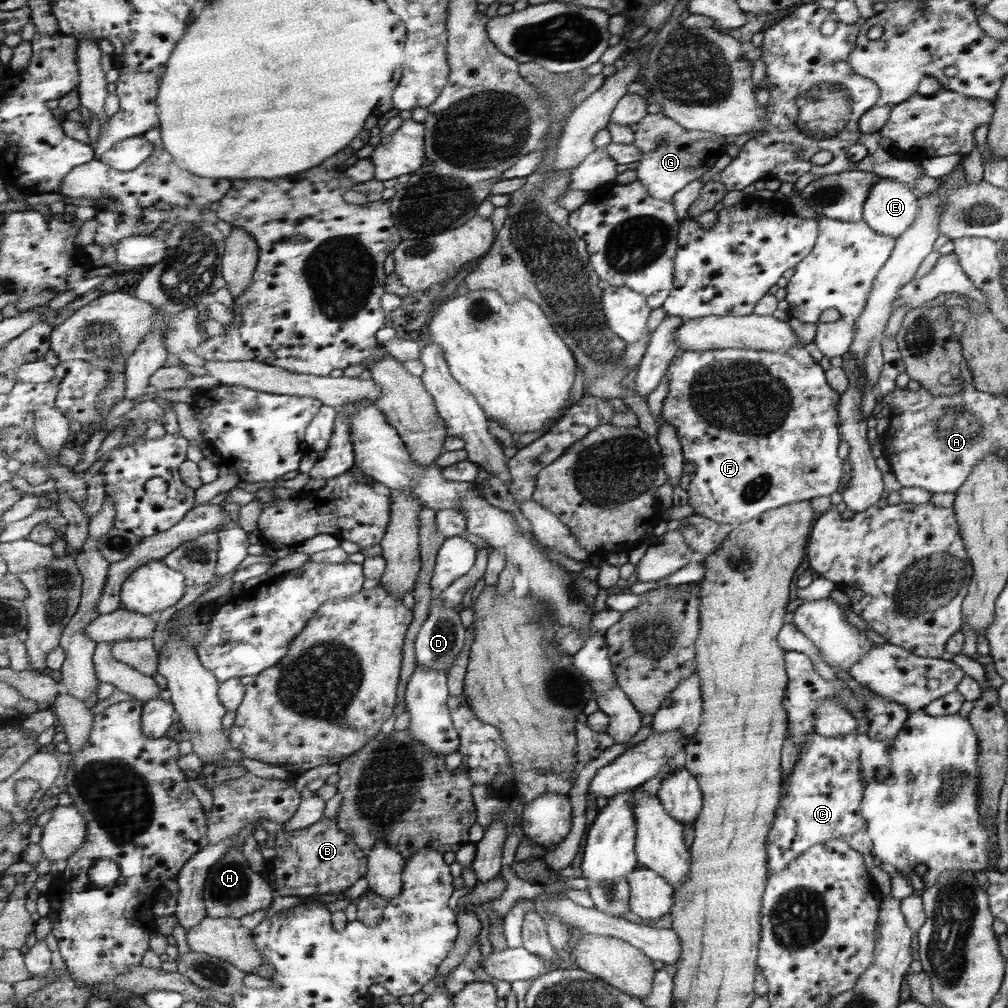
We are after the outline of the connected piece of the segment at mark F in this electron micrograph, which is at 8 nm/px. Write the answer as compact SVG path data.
M805 346L794 347L788 351L788 353L774 353L768 351L756 351L756 350L740 350L740 349L724 349L718 351L707 351L707 352L689 352L684 351L680 355L676 355L672 362L669 364L669 368L667 371L667 378L670 379L668 383L668 395L664 399L663 407L661 409L662 416L667 420L667 423L670 423L672 426L676 427L677 437L679 438L682 450L683 457L685 458L686 463L696 464L696 472L694 472L691 476L691 482L689 484L689 488L686 492L688 492L688 503L694 509L696 515L702 515L714 522L720 524L731 524L733 526L737 526L742 524L743 522L748 522L754 519L757 519L758 516L764 514L766 511L772 511L774 509L783 507L785 504L797 503L799 500L806 500L816 498L818 496L830 496L830 494L834 494L834 492L838 492L840 490L840 480L842 480L842 476L844 476L844 460L838 456L838 442L840 442L840 432L838 432L838 426L836 426L836 422L838 422L838 414L836 414L836 402L839 402L838 396L839 392L836 392L832 385L826 384L826 377L828 374L824 374L824 370L814 362L814 358L810 356L808 350L806 350Z

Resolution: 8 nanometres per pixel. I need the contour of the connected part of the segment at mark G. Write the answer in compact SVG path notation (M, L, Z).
M661 112L647 114L644 119L634 125L633 132L636 134L633 143L643 152L642 158L638 160L638 167L635 169L637 180L645 185L650 196L654 197L654 199L670 202L673 201L673 196L677 192L680 192L693 180L702 180L702 176L714 166L720 156L725 154L722 143L728 139L713 132L687 129L675 121L673 117L666 116Z

